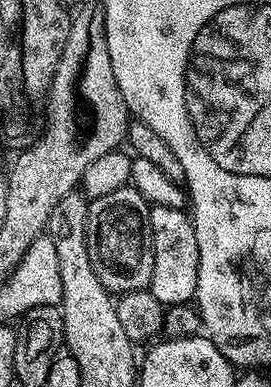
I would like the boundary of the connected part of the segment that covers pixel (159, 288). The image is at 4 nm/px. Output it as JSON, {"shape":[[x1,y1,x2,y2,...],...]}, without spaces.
{"shape":[[152,207,148,213,148,224,152,234,152,252,154,253,154,273,150,290,152,296,165,308,188,305,196,298,198,289,198,237,192,224,191,214,187,210]]}

